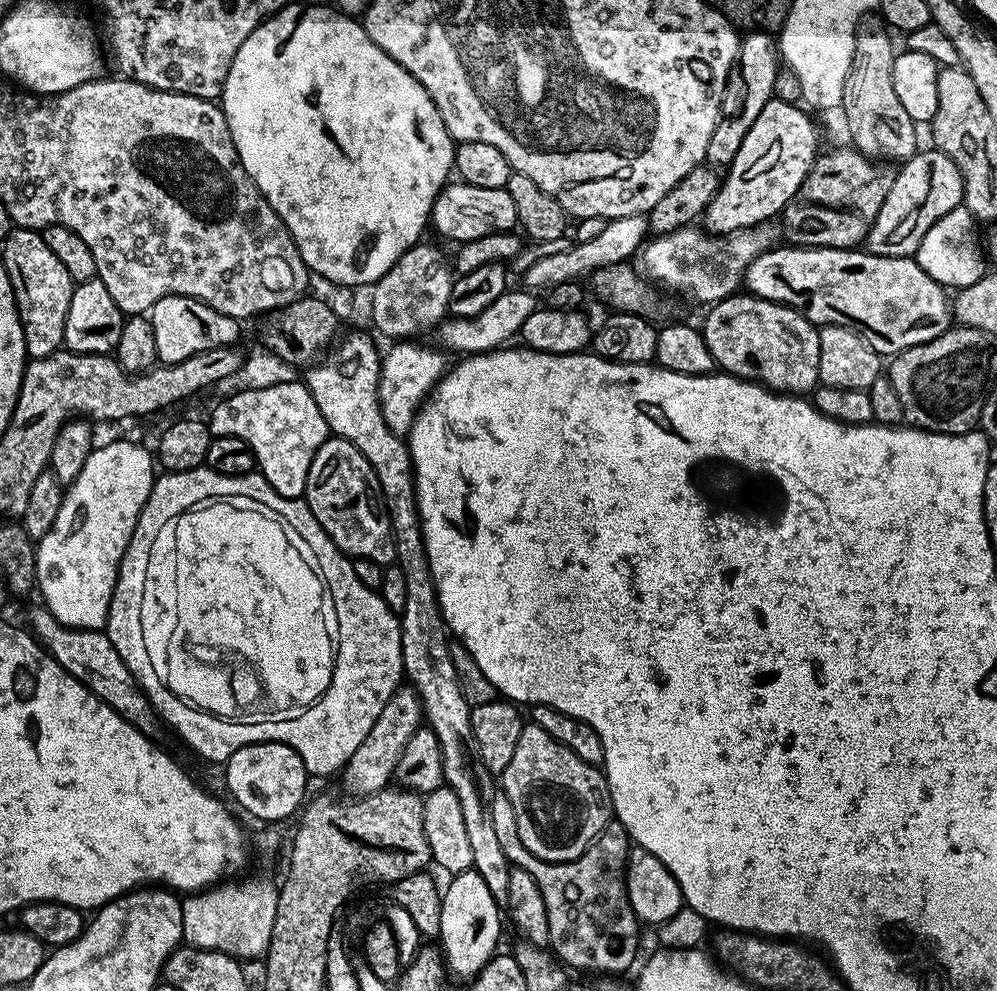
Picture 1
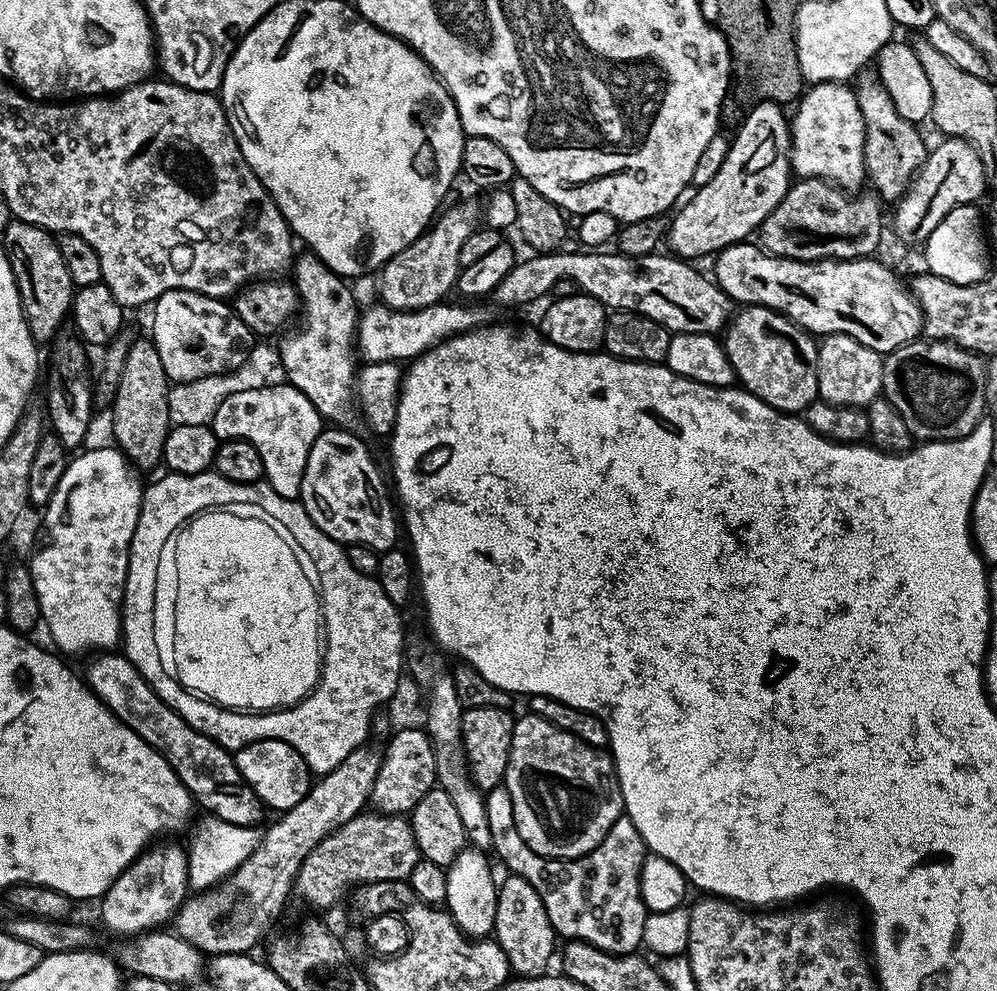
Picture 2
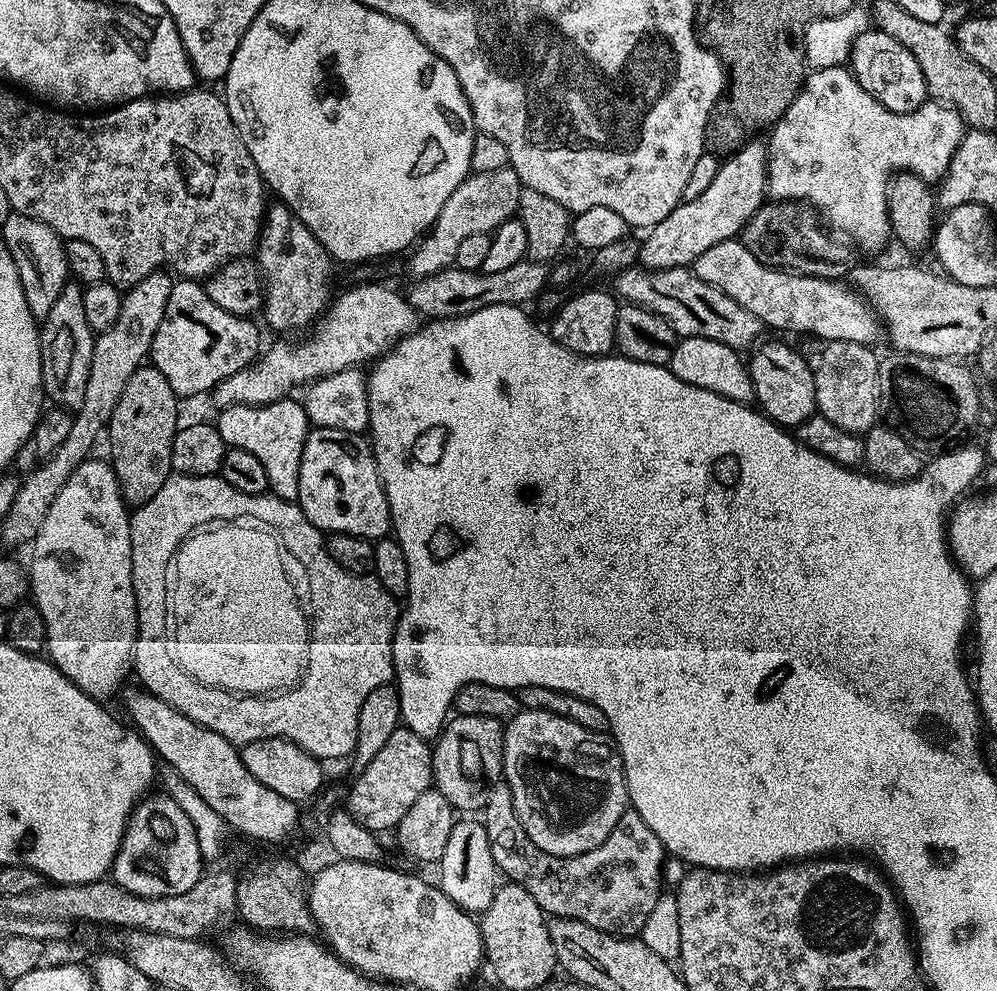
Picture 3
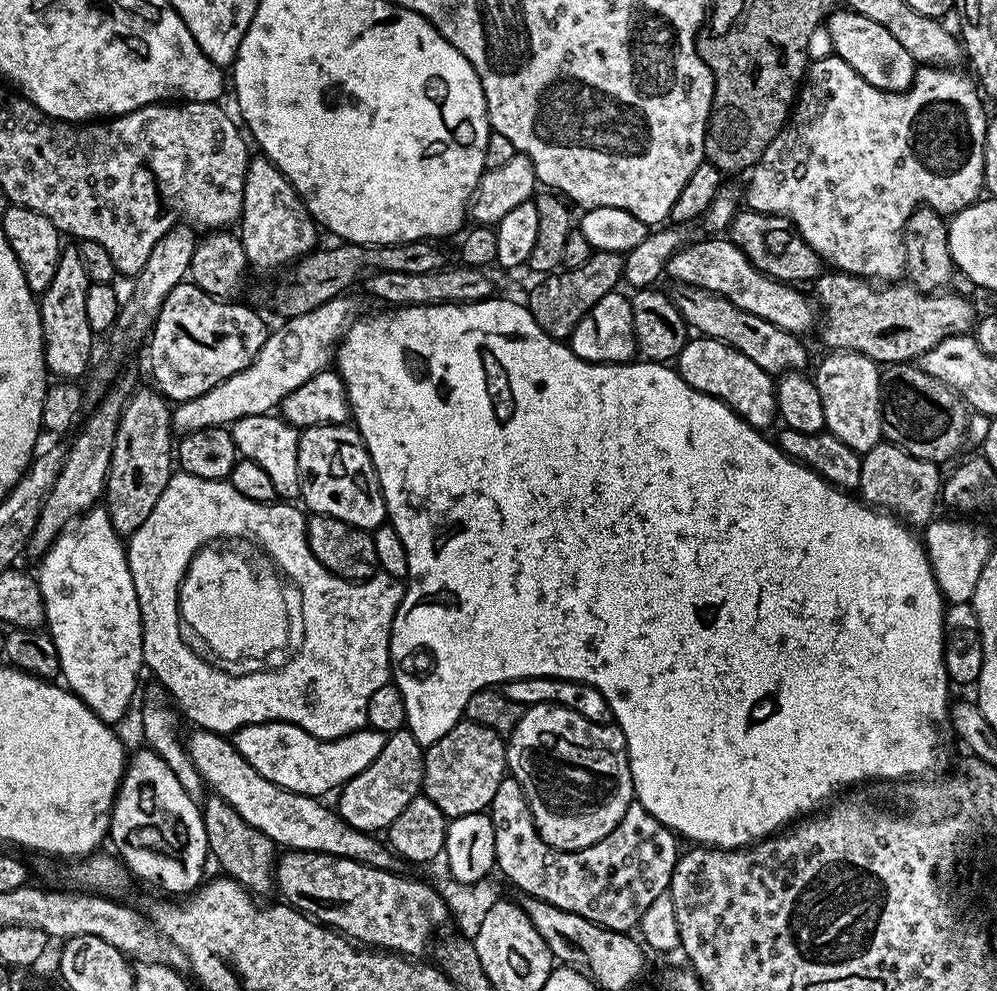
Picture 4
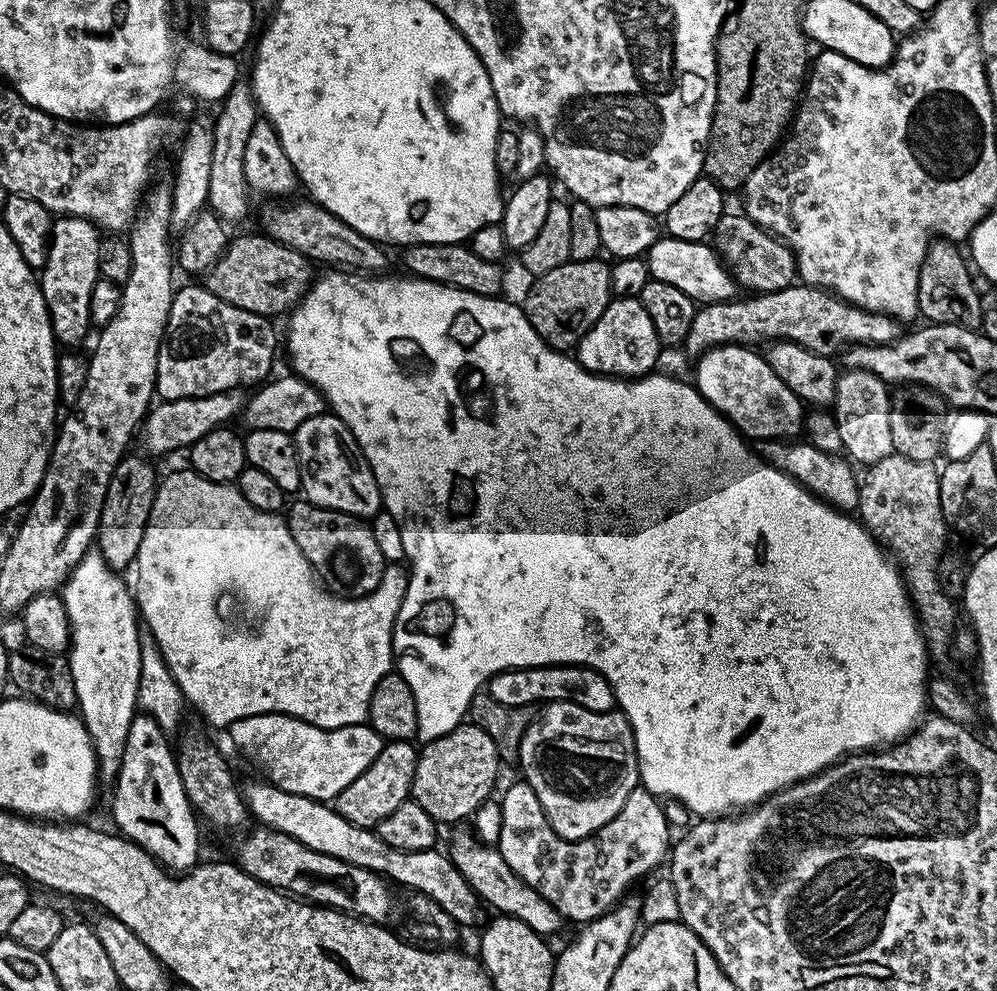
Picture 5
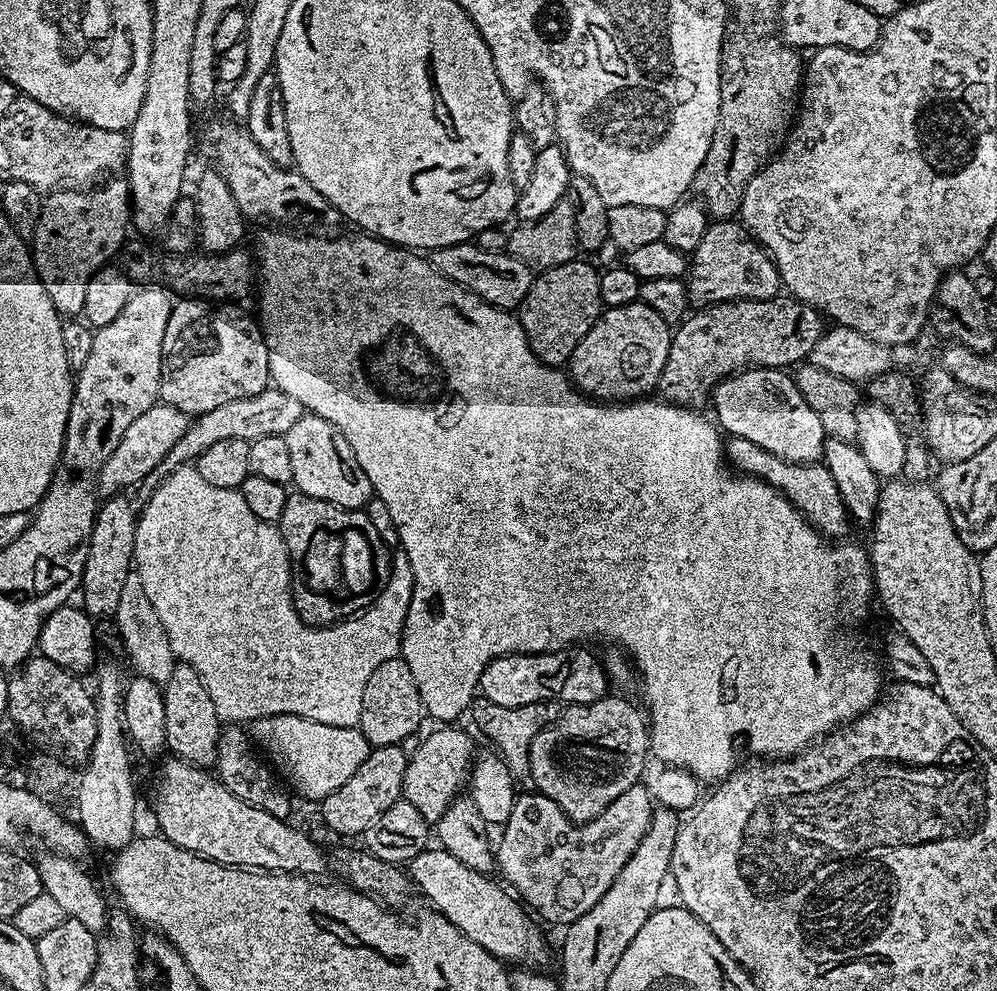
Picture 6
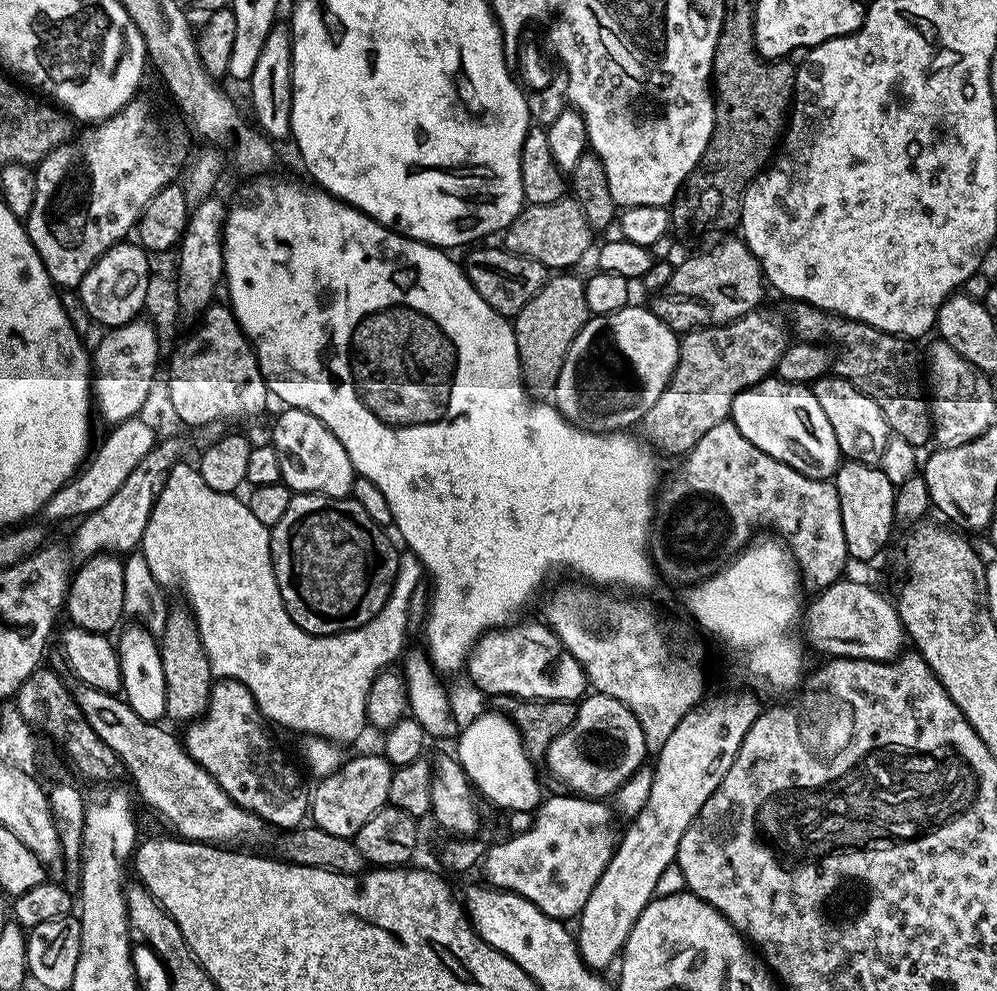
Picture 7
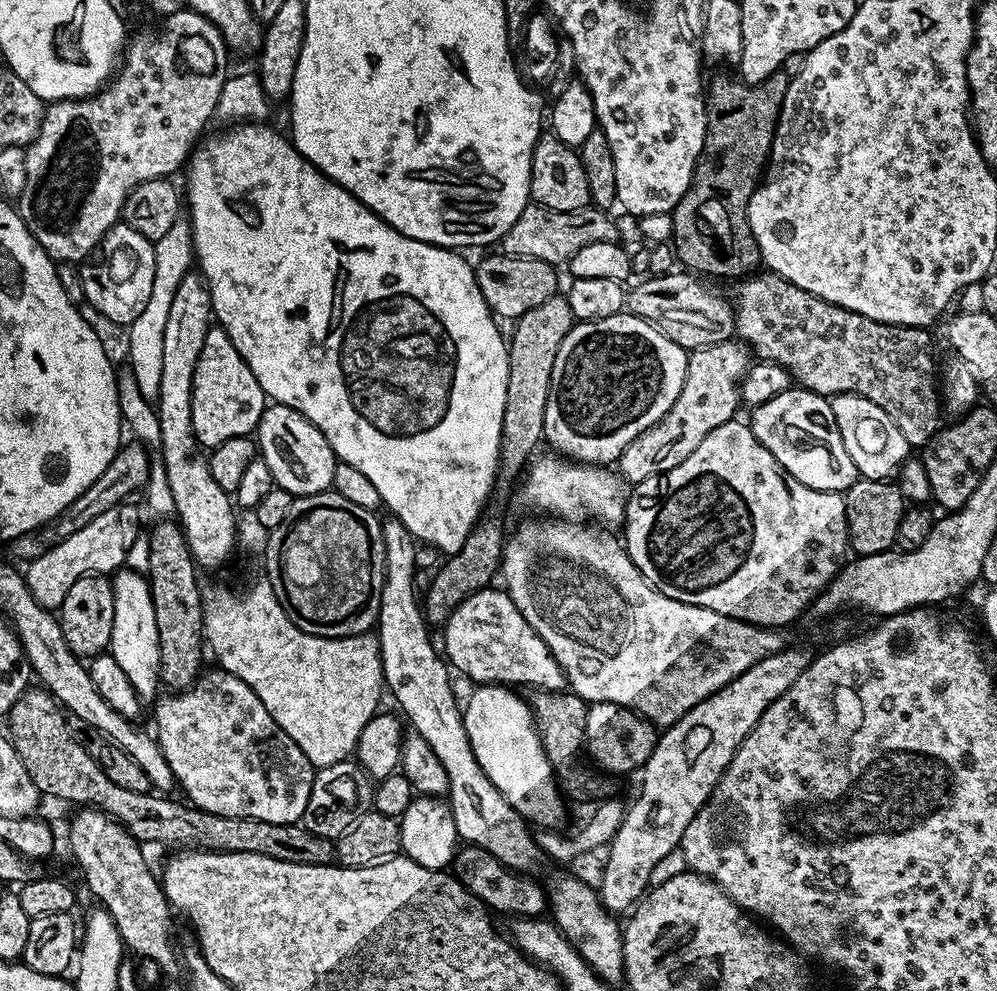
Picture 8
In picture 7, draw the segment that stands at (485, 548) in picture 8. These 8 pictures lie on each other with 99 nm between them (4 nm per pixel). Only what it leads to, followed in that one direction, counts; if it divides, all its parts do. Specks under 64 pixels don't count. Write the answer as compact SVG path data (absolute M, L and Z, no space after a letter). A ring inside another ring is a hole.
M556 274L545 280L538 294L534 294L534 298L530 298L530 302L526 302L511 321L524 388L529 397L541 402L555 393L558 374L562 374L562 362L566 362L566 354L574 338L578 338L582 326L586 326L590 318L584 280L572 275L576 274Z

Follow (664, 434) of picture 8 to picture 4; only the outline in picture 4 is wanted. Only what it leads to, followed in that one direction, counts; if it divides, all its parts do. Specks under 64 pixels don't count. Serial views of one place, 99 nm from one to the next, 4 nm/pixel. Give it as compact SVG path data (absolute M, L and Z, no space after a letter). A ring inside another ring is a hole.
M828 270L817 278L814 288L821 323L820 340L825 349L861 352L880 366L915 361L947 336L971 333L978 319L969 297L919 292L908 282L874 286L873 281L863 276Z

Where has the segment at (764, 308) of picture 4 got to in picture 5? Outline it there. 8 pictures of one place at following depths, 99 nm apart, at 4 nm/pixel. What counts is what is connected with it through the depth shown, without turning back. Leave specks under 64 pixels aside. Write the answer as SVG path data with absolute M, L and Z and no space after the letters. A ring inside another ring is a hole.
M664 234L650 246L646 253L649 277L658 282L678 286L682 294L695 300L697 305L720 304L737 295L738 285L724 267L719 252L708 242L686 242Z

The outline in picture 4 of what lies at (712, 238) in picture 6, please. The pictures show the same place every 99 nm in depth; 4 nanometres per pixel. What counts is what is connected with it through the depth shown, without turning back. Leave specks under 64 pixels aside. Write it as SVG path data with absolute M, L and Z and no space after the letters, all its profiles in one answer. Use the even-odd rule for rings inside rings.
M751 210L737 211L736 216L726 229L726 236L734 246L738 246L738 250L742 250L742 254L746 254L746 258L750 258L750 262L758 271L766 274L772 280L781 280L783 284L804 286L807 280L808 283L815 282L825 271L826 265L821 260L820 255L804 241L802 234L785 216L775 216Z

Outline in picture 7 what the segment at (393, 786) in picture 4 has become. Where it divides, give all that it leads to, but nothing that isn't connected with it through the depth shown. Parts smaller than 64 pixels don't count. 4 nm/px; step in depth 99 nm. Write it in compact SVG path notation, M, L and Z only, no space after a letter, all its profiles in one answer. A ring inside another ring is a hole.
M383 754L345 759L338 770L315 781L316 789L310 792L311 823L329 834L338 834L338 838L354 838L388 804L393 771L393 764Z

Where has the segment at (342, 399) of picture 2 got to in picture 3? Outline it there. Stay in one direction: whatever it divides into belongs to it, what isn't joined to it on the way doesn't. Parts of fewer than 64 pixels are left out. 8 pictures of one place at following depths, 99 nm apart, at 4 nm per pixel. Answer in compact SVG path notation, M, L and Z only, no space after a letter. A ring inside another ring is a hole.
M276 202L273 205L264 213L264 227L260 230L260 243L254 249L254 259L264 277L263 323L274 333L281 334L307 329L328 311L334 299L334 261L299 216L285 204Z

